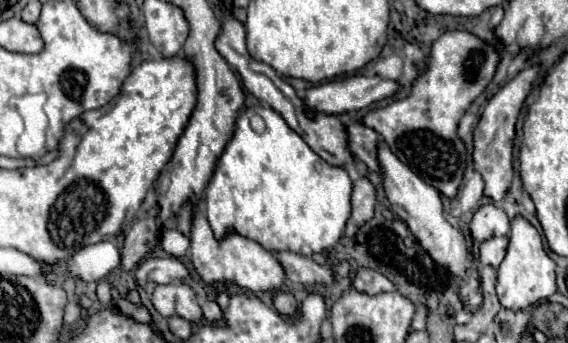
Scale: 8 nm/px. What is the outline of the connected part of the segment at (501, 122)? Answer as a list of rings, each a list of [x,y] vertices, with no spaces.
[[[532,66],[528,70],[522,70],[514,80],[510,80],[498,94],[492,96],[492,100],[486,104],[480,122],[474,130],[474,150],[472,150],[472,162],[474,170],[480,172],[484,178],[484,196],[492,198],[494,202],[502,200],[510,182],[512,182],[512,140],[514,140],[514,124],[520,114],[520,108],[530,92],[530,86],[538,74],[538,66]]]

